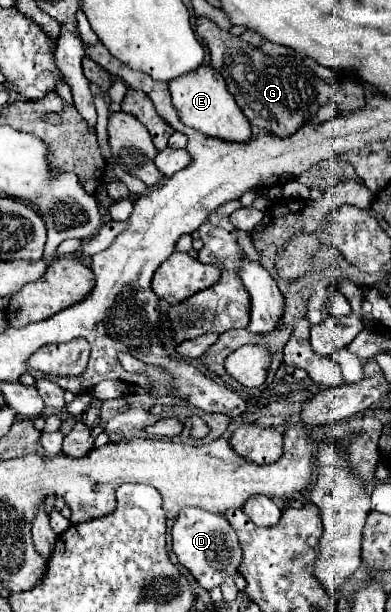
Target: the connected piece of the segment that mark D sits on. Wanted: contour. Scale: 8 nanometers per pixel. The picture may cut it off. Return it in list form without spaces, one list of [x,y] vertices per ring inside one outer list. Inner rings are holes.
[[[184,508],[172,526],[172,548],[178,562],[188,568],[204,590],[212,590],[222,584],[226,574],[238,572],[242,560],[238,538],[222,514],[212,514],[202,508]]]

